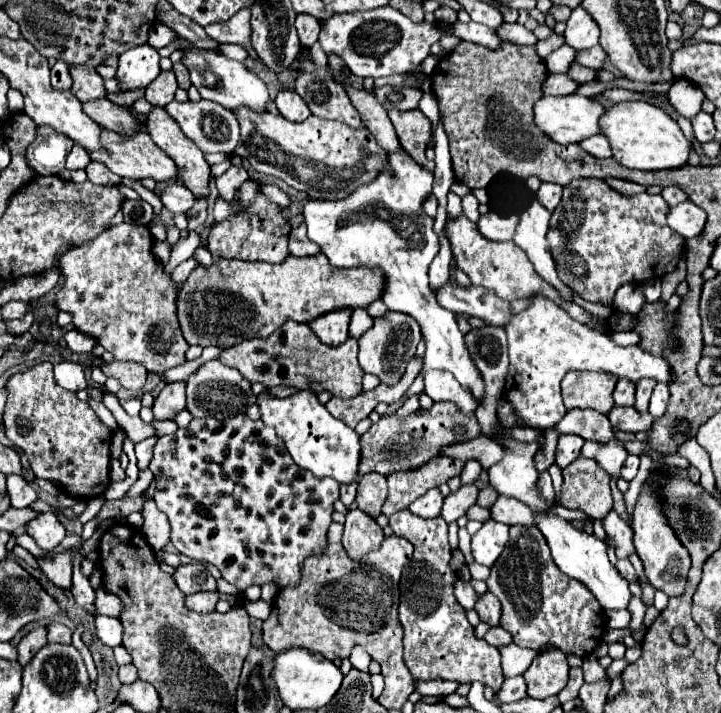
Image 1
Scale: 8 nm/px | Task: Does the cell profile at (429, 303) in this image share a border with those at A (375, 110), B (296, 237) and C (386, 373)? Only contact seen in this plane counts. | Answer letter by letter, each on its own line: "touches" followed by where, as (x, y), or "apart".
A: touches (396, 152)
B: touches (311, 239)
C: touches (412, 317)

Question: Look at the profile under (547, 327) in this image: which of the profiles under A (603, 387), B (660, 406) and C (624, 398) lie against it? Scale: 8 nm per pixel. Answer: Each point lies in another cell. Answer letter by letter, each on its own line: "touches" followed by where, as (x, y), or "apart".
A: touches (580, 370)
B: touches (662, 383)
C: touches (627, 379)

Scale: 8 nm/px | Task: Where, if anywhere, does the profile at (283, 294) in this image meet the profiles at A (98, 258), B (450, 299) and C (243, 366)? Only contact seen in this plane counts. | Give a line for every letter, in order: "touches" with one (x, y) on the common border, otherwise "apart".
A: touches (177, 317)
B: apart
C: touches (269, 335)

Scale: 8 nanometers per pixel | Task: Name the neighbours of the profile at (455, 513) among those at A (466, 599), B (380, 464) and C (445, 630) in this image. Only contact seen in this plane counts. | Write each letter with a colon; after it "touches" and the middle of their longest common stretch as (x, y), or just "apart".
A: apart
B: apart
C: touches (444, 520)

